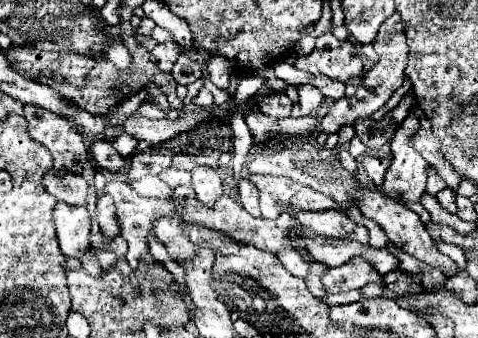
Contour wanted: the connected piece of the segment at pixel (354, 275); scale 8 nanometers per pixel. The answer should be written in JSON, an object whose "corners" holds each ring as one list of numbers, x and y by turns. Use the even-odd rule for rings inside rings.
{"corners":[[358,257,346,265,330,269,322,283,329,293,348,292,350,289,362,289,368,283,382,283,384,275,380,275,368,261]]}

